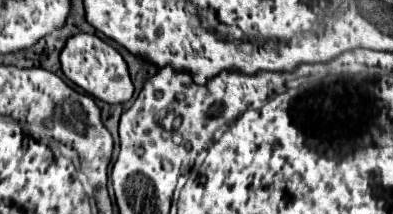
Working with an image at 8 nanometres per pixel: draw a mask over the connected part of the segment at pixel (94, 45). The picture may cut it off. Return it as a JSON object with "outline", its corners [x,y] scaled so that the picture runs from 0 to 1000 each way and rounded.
{"outline":[[[191,159],[170,187],[155,243],[155,327],[186,393],[272,486],[308,486],[338,449],[338,383],[313,262],[242,159]]]}

